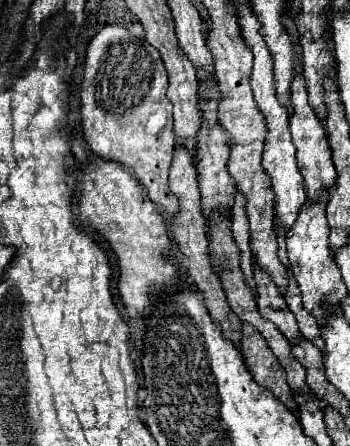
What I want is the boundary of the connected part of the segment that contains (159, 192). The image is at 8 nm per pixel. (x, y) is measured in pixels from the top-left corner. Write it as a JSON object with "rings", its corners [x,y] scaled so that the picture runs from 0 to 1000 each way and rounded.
{"rings":[[[300,58],[249,108],[243,157],[237,157],[237,188],[231,188],[231,265],[237,265],[237,300],[243,318],[254,323],[260,341],[283,354],[340,363],[357,377],[386,386],[397,413],[420,426],[431,453],[443,453],[477,484],[500,484],[511,475],[506,444],[483,426],[483,377],[500,336],[500,305],[494,305],[494,256],[489,229],[471,215],[477,206],[477,157],[454,117],[403,85],[380,85],[346,58]]]}

